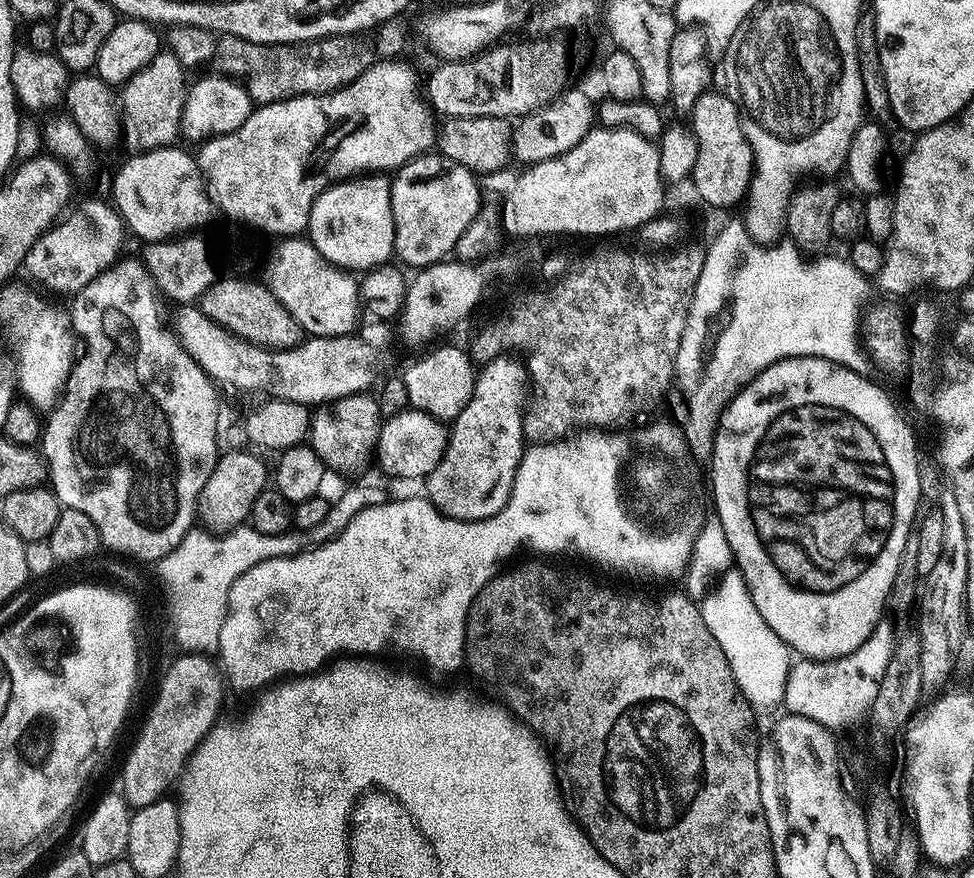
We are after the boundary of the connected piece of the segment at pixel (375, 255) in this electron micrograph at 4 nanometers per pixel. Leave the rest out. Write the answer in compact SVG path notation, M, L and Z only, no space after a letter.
M361 174L333 183L314 202L306 236L322 258L356 274L389 263L396 250L391 179L384 174Z

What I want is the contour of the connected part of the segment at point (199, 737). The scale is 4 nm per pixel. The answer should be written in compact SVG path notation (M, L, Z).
M189 654L172 668L143 739L138 746L127 749L122 795L133 809L165 799L167 792L164 791L179 778L180 771L191 761L198 745L205 743L215 729L212 727L224 706L219 702L220 681L216 677L220 668L215 659L208 659L212 658L204 654Z

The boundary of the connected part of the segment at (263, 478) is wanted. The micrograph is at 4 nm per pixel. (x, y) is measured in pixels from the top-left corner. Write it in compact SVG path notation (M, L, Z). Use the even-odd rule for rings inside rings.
M255 451L228 452L219 457L210 474L206 478L206 486L200 495L199 515L203 523L212 530L239 528L248 520L250 510L254 506L254 498L262 494L270 484L270 468L264 465L263 455Z

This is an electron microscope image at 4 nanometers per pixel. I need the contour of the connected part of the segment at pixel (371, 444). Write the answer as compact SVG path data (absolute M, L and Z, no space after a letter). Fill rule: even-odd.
M357 394L331 404L317 407L310 416L308 440L322 458L325 469L336 472L356 472L367 460L373 459L376 443L380 437L382 417L377 397L372 394Z

